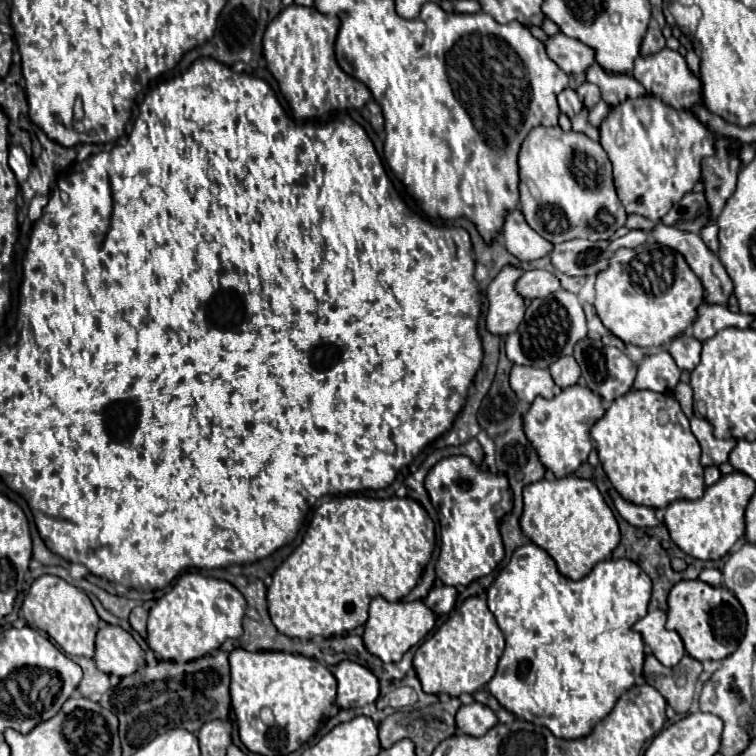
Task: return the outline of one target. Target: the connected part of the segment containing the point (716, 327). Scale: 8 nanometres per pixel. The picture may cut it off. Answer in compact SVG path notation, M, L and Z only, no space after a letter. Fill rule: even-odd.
M702 304L698 308L698 318L692 324L692 336L700 342L708 340L710 336L718 334L722 328L748 328L748 324L754 320L750 314L734 314L726 306L710 306Z

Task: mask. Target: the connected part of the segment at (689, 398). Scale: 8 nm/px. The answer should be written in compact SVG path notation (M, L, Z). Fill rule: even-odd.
M679 382L673 390L674 397L679 402L684 414L690 418L693 415L693 391L689 384Z

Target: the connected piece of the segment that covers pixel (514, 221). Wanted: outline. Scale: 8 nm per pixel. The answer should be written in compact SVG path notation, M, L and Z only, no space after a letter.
M514 210L514 212L508 214L508 218L504 222L504 228L502 228L502 236L504 236L508 252L514 254L522 262L544 258L554 248L554 244L550 244L548 240L538 236L538 232L534 232L526 224L520 210Z

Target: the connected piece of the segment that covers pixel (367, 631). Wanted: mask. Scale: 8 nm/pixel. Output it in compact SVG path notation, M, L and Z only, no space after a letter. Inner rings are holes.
M374 598L370 602L368 620L364 624L364 646L370 654L378 656L382 662L400 662L402 656L418 644L422 638L428 636L428 632L434 628L436 616L434 612L420 600L416 602L388 602L384 598Z

